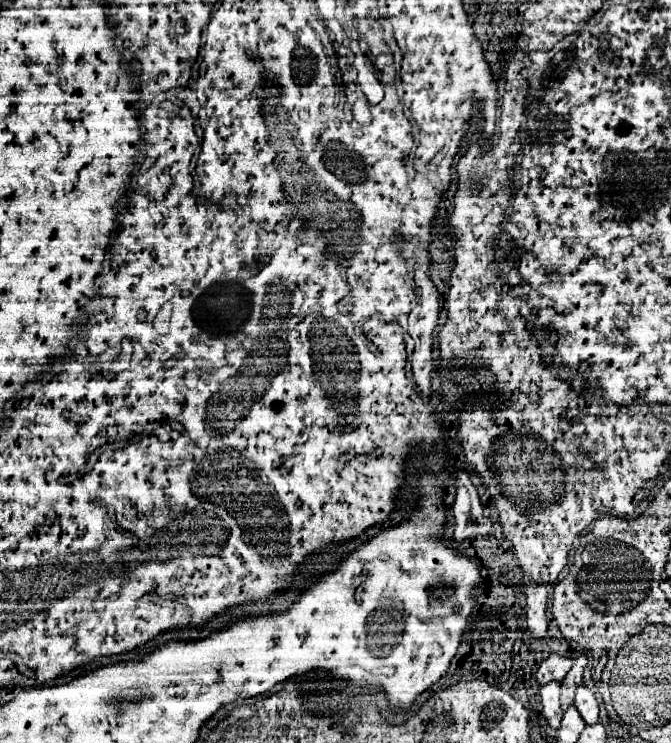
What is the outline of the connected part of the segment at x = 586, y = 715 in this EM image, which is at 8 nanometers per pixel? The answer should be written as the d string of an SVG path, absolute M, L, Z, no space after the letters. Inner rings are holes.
M578 685L576 689L576 697L574 697L574 705L580 711L582 719L590 725L598 721L598 703L594 699L594 693L586 687L586 685Z

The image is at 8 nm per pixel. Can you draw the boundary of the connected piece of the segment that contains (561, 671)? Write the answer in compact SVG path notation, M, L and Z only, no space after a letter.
M550 653L548 659L544 659L536 671L538 683L548 683L548 681L562 681L568 669L572 667L572 661L560 653Z

